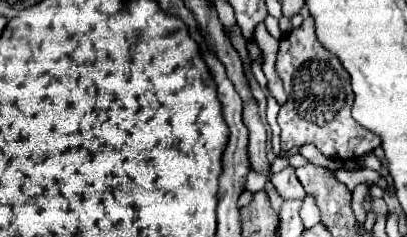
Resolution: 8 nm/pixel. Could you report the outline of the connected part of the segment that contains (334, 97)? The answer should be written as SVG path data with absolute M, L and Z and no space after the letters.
M313 16L305 18L299 28L293 28L281 38L275 70L287 94L287 102L279 112L283 150L291 150L301 144L315 144L327 158L347 162L359 160L381 146L381 138L377 134L365 130L353 120L351 108L355 96L351 90L351 76L341 66L341 60L321 46L315 34Z

